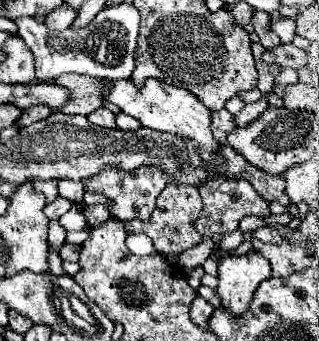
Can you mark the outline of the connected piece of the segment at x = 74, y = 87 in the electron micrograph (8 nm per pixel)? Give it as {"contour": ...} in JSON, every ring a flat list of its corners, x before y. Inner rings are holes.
{"contour":[[59,75,55,79,59,87,69,89,71,97,63,107,59,107,59,113,69,113,69,115,89,115,95,109,103,105,103,93,107,91,107,83,103,79,93,79,87,75]]}

